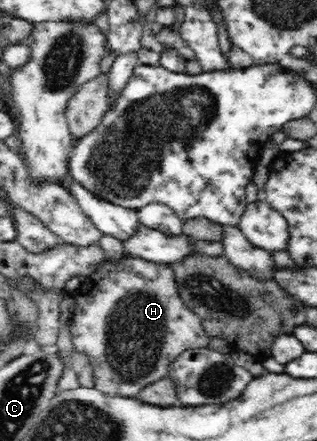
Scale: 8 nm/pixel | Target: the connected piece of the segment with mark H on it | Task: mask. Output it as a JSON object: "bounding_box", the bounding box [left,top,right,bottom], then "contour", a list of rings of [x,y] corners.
{"bounding_box":[69,254,211,398],"contour":[[[124,254],[114,263],[104,260],[97,272],[87,276],[83,285],[72,293],[72,299],[74,309],[69,326],[72,344],[76,351],[87,354],[95,375],[94,387],[107,394],[137,398],[145,386],[168,378],[168,369],[181,353],[209,347],[211,338],[204,331],[199,315],[183,302],[171,264],[155,263],[131,254]]]}

